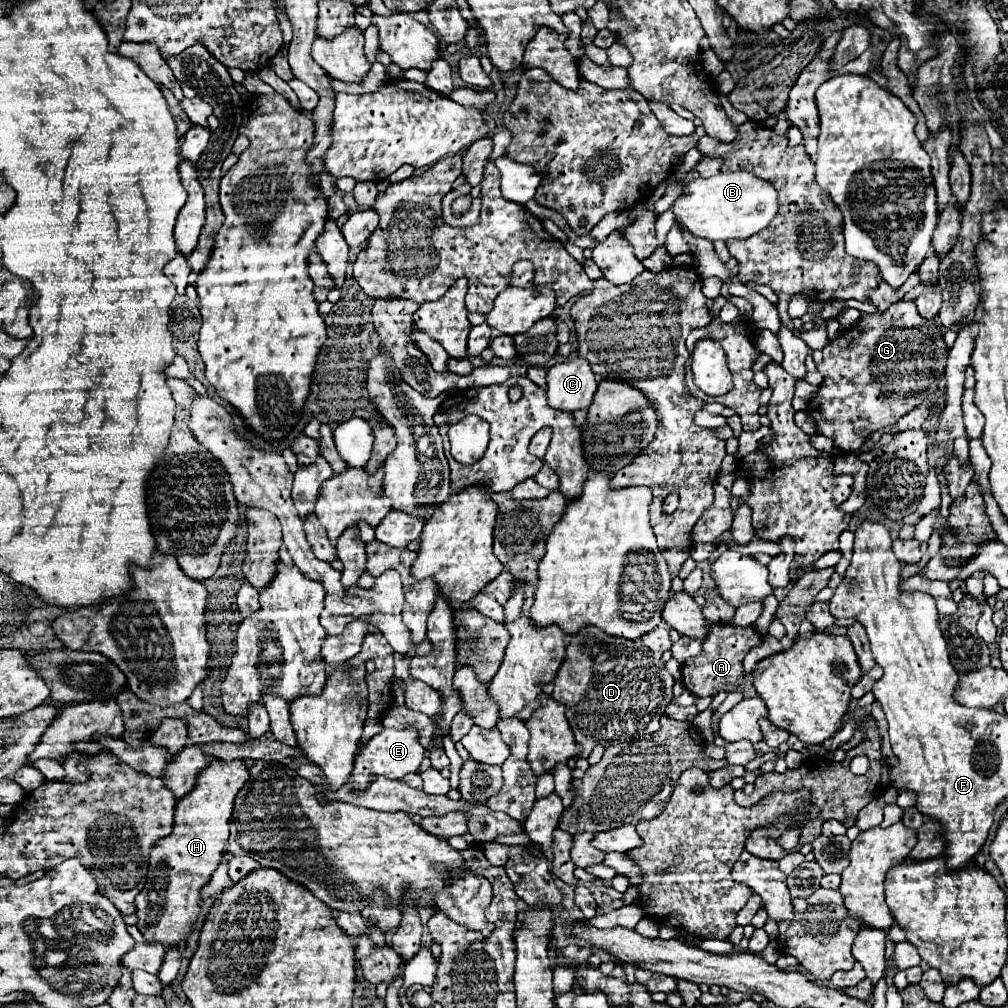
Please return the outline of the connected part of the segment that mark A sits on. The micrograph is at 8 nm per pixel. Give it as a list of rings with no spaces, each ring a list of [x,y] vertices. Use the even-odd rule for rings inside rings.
[[[721,622],[715,624],[709,630],[709,636],[703,642],[701,654],[697,654],[697,656],[683,662],[683,666],[681,666],[683,686],[691,694],[695,694],[697,698],[715,696],[721,690],[725,690],[725,692],[737,692],[739,690],[739,692],[743,692],[743,698],[757,696],[751,682],[739,682],[739,680],[745,676],[745,670],[743,670],[745,654],[753,646],[759,646],[759,644],[761,644],[761,634],[753,626],[741,628],[741,626],[733,626],[733,624],[721,624]]]

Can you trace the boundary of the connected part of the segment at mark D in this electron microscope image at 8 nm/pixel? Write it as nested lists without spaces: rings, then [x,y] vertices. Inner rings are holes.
[[[587,626],[587,630],[581,630],[577,636],[569,638],[567,658],[557,672],[551,696],[567,708],[567,720],[577,744],[581,744],[583,748],[583,758],[589,758],[597,744],[609,746],[615,742],[639,740],[659,730],[659,720],[673,700],[675,682],[667,672],[661,656],[655,656],[641,646],[641,642],[629,642],[623,638],[601,634],[597,626]]]

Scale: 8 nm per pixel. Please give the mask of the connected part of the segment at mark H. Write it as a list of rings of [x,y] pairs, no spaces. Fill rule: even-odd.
[[[213,760],[197,778],[197,786],[177,802],[173,832],[151,850],[147,884],[137,894],[137,928],[147,942],[185,946],[201,914],[201,888],[217,870],[229,838],[229,822],[237,792],[249,778],[241,760]]]

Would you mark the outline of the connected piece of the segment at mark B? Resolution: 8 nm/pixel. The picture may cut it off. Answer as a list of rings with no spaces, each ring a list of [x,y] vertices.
[[[719,172],[711,178],[697,178],[697,180],[687,182],[683,186],[681,196],[671,204],[671,210],[675,214],[675,222],[681,228],[689,230],[697,238],[705,238],[709,242],[717,242],[717,240],[727,242],[731,238],[745,240],[745,238],[757,234],[759,230],[763,230],[775,218],[775,214],[777,214],[777,190],[769,182],[763,182],[747,172]]]

